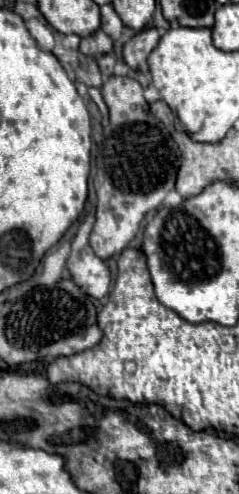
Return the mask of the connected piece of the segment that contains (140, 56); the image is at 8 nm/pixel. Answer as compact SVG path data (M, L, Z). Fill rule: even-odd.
M146 28L142 32L138 32L132 40L128 40L124 44L124 62L132 68L132 70L140 70L140 72L148 72L148 56L150 52L156 48L160 40L160 32L156 28Z

